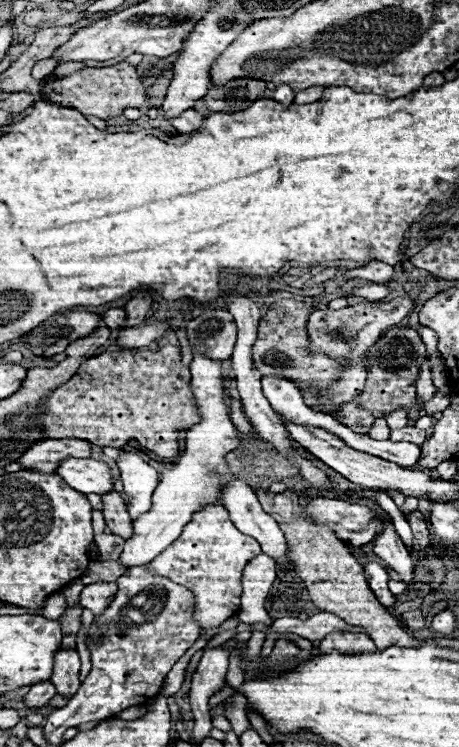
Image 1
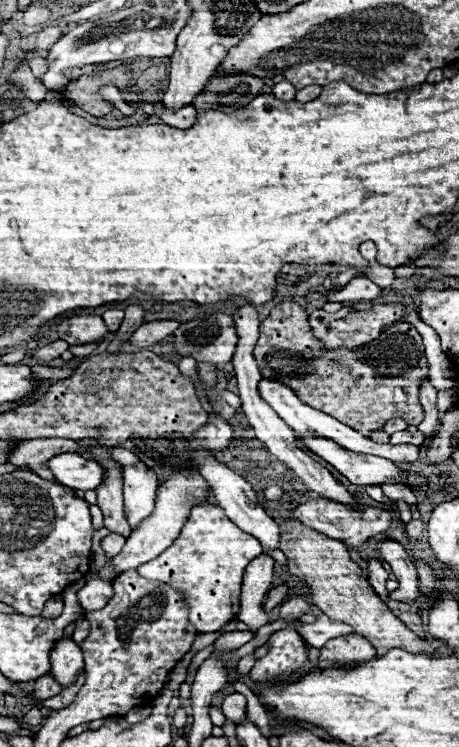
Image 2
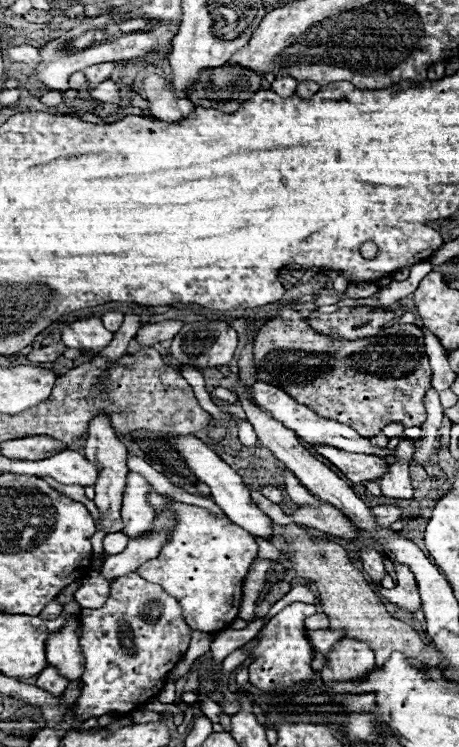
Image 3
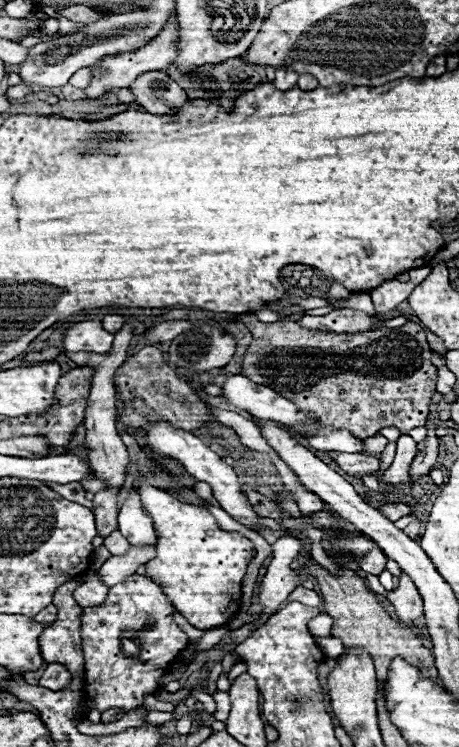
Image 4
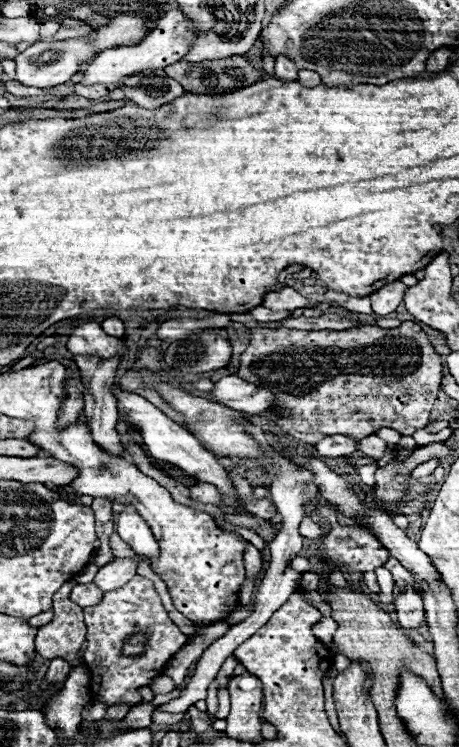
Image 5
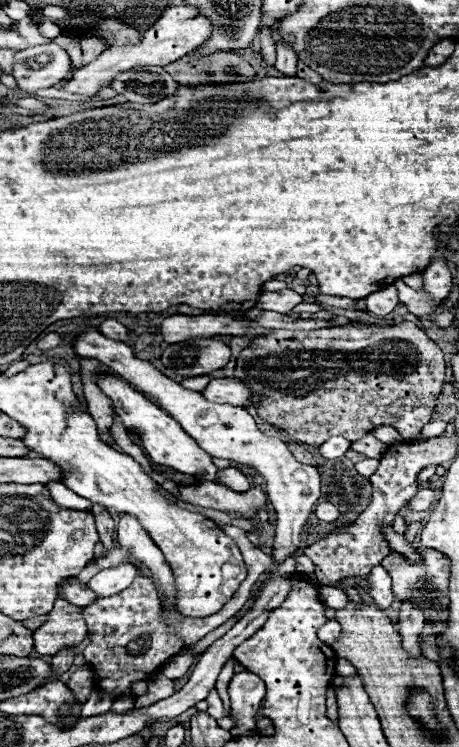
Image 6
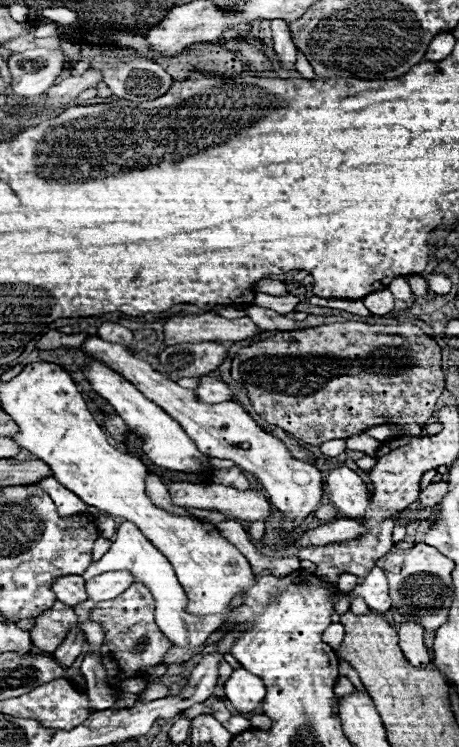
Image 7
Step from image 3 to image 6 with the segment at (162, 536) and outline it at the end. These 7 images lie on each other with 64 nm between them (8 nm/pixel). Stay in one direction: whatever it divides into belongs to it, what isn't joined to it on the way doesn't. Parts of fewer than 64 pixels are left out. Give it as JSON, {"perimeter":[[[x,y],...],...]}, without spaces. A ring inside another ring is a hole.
{"perimeter":[[[122,564],[118,568],[108,568],[108,570],[102,570],[98,572],[90,582],[88,582],[88,588],[92,592],[96,592],[98,598],[108,598],[110,594],[118,594],[120,590],[128,588],[134,578],[138,576],[138,570],[136,566],[132,564]]]}

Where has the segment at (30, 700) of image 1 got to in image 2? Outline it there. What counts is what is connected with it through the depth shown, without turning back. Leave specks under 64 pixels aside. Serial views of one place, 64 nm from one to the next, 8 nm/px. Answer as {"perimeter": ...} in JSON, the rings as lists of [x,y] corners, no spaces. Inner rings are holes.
{"perimeter":[[[50,672],[36,680],[36,686],[34,686],[36,700],[48,700],[48,698],[60,694],[60,692],[62,692],[62,686],[56,682],[56,678]]]}

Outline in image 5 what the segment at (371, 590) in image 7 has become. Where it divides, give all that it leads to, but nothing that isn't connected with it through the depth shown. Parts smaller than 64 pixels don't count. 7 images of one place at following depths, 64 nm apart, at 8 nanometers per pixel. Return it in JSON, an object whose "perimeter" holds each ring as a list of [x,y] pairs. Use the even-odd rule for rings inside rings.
{"perimeter":[[[376,568],[374,572],[376,572],[376,578],[378,578],[378,586],[380,586],[380,592],[376,594],[378,602],[392,604],[392,598],[394,598],[394,580],[392,580],[392,574],[386,568]]]}

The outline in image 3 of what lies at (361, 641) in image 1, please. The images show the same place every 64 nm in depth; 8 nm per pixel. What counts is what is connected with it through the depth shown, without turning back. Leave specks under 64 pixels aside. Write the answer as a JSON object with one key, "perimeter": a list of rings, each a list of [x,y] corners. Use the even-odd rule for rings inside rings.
{"perimeter":[[[342,638],[334,652],[324,656],[328,664],[320,672],[326,686],[336,682],[360,682],[374,670],[374,652],[360,640]]]}

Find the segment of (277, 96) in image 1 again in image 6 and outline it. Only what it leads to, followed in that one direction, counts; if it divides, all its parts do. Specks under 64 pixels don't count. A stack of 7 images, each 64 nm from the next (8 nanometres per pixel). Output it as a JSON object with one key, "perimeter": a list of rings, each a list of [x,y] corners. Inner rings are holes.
{"perimeter":[[[278,42],[276,44],[276,54],[278,54],[276,64],[274,64],[276,70],[286,74],[286,76],[294,76],[296,74],[296,62],[298,62],[296,52],[290,46],[286,46],[284,42]]]}

